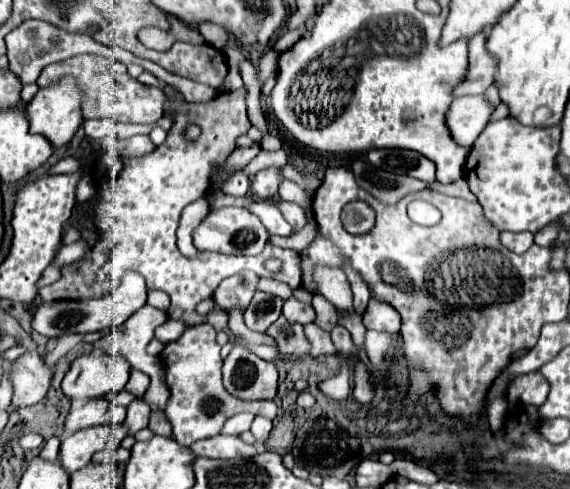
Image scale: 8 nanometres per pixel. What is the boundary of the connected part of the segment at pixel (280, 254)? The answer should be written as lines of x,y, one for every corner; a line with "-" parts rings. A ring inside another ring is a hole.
164,86
164,94
168,94
168,104
166,104
166,114
172,116
172,128
168,130
168,138
164,140
164,144
160,144
154,152
144,154
144,156
136,156
136,158
100,158
100,164
106,166
108,176
102,178
100,170
98,170
98,188
100,188
100,202
96,206
96,226
102,230
102,240
96,242
96,246
80,260
74,262
72,266
64,266
62,270
62,278
50,286
44,286
40,290
40,298
44,302
54,302
54,300
66,300
66,298
94,298
101,297
113,292
119,285
120,279
128,268
140,272
146,280
147,288
156,288
162,290
170,296
172,304
168,310
168,316
174,320
182,320
188,326
196,326
196,324
204,324
204,316
198,314
194,310
194,306
200,300
212,298
216,286
232,276
238,274
240,270
254,270
260,278
276,278
286,282
292,290
296,290
300,286
302,280
302,270
300,270
300,256
294,250
284,250
272,244
266,244
264,252
260,256
226,256
226,254
216,254
216,252
198,252
196,258
186,258
178,246
176,246
176,228
180,222
180,214
184,210
184,206
188,206
190,202
198,200
200,196
206,196
208,188
210,188
210,178
212,178
212,166
214,164
222,164
226,160
226,156
230,156
230,152
236,148
236,140
240,136
244,136
250,130
250,120
246,114
246,90
240,88
236,92
222,92
220,96
216,96
210,102
204,104
190,104
184,100
184,96
176,90
172,90
170,86
-
188,124
198,124
202,128
202,136
196,142
188,142
184,138
184,128
-
276,258
282,262
280,272
268,272
264,268
264,262
-
110,261
116,266
115,271
110,269

